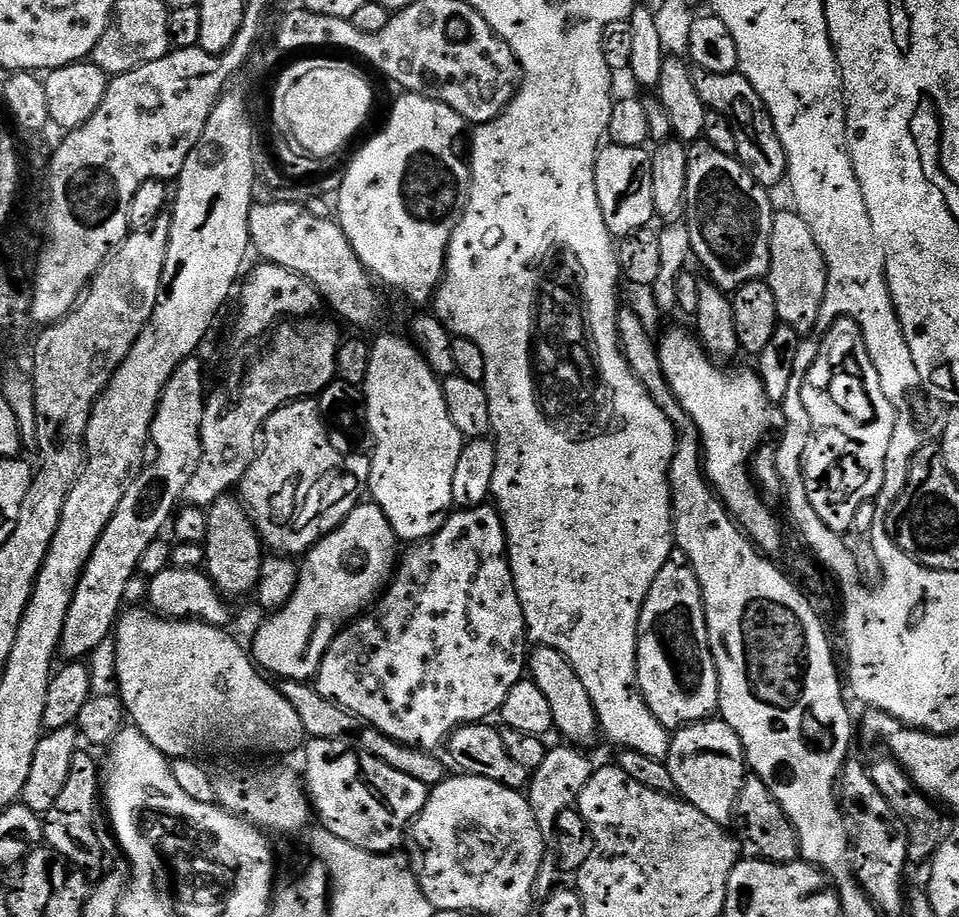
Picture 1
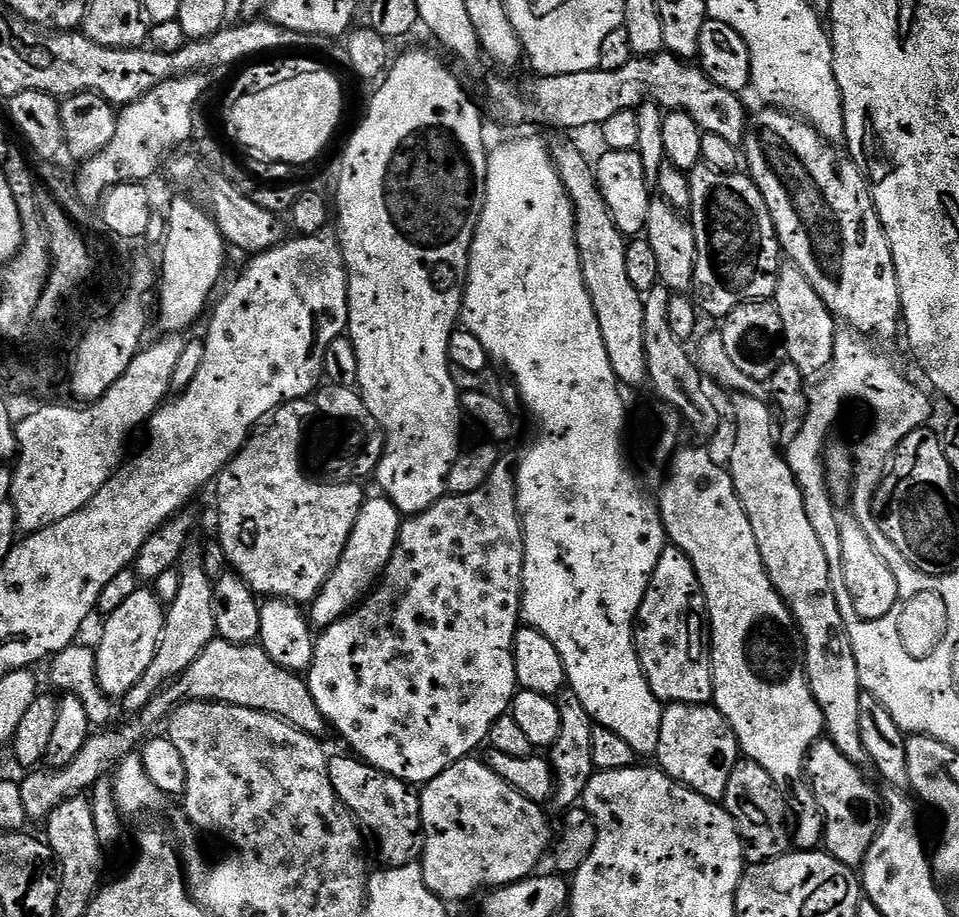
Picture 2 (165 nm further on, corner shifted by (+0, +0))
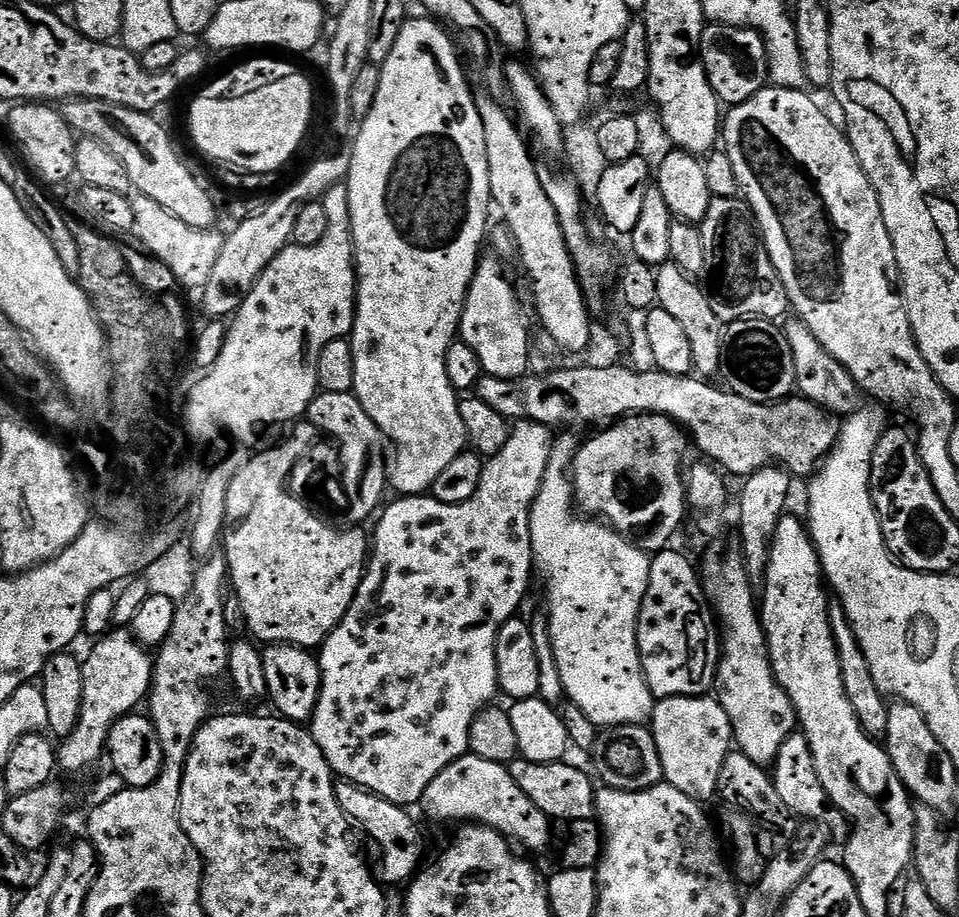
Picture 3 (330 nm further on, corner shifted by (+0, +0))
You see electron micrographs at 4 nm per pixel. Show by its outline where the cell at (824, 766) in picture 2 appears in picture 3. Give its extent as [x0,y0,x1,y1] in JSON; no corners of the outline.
[770,730,850,841]

